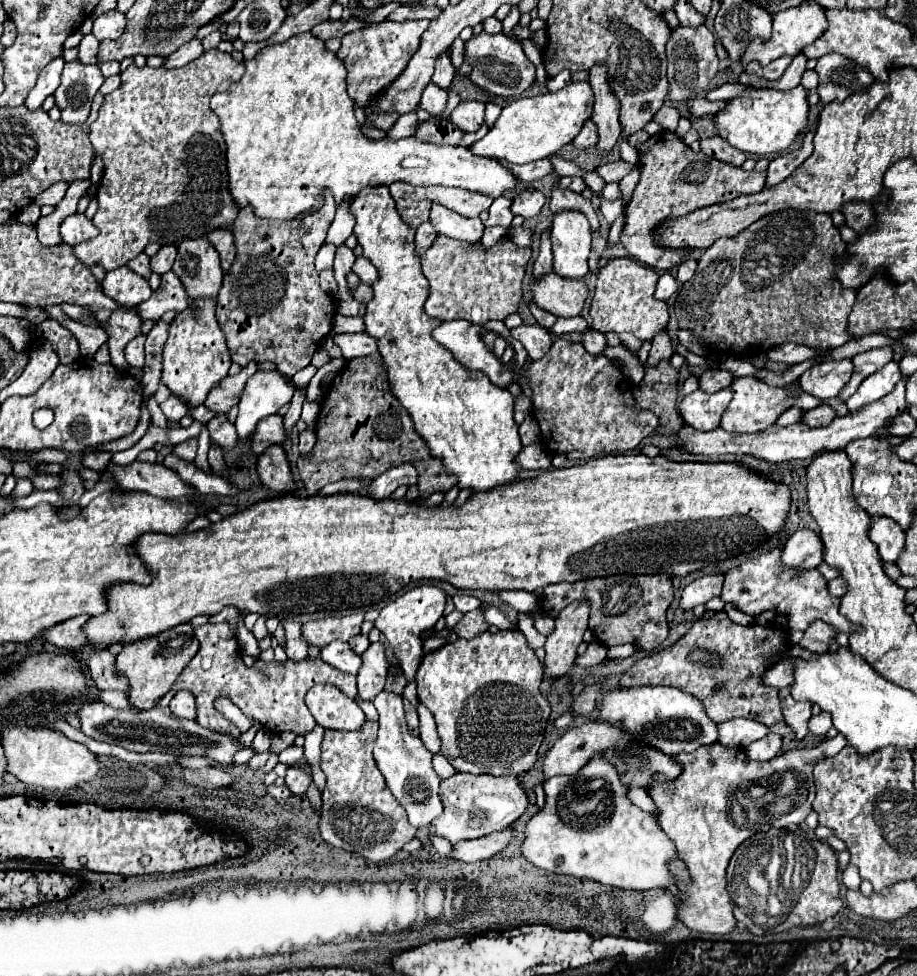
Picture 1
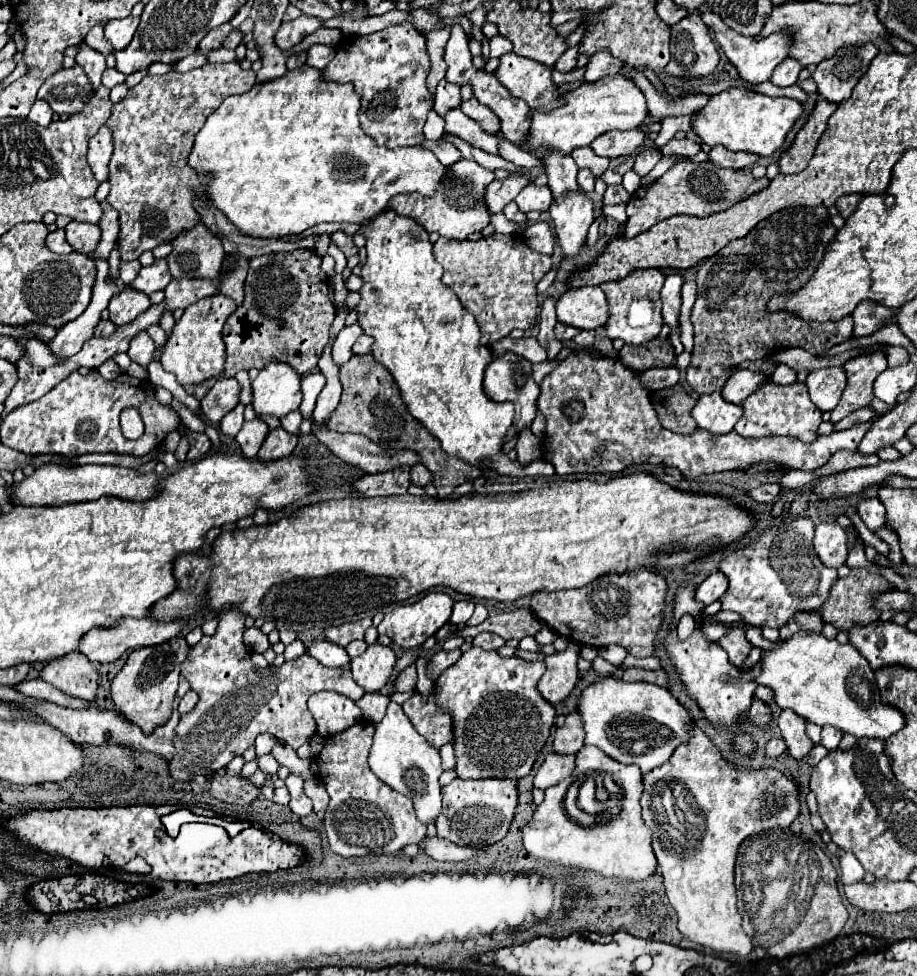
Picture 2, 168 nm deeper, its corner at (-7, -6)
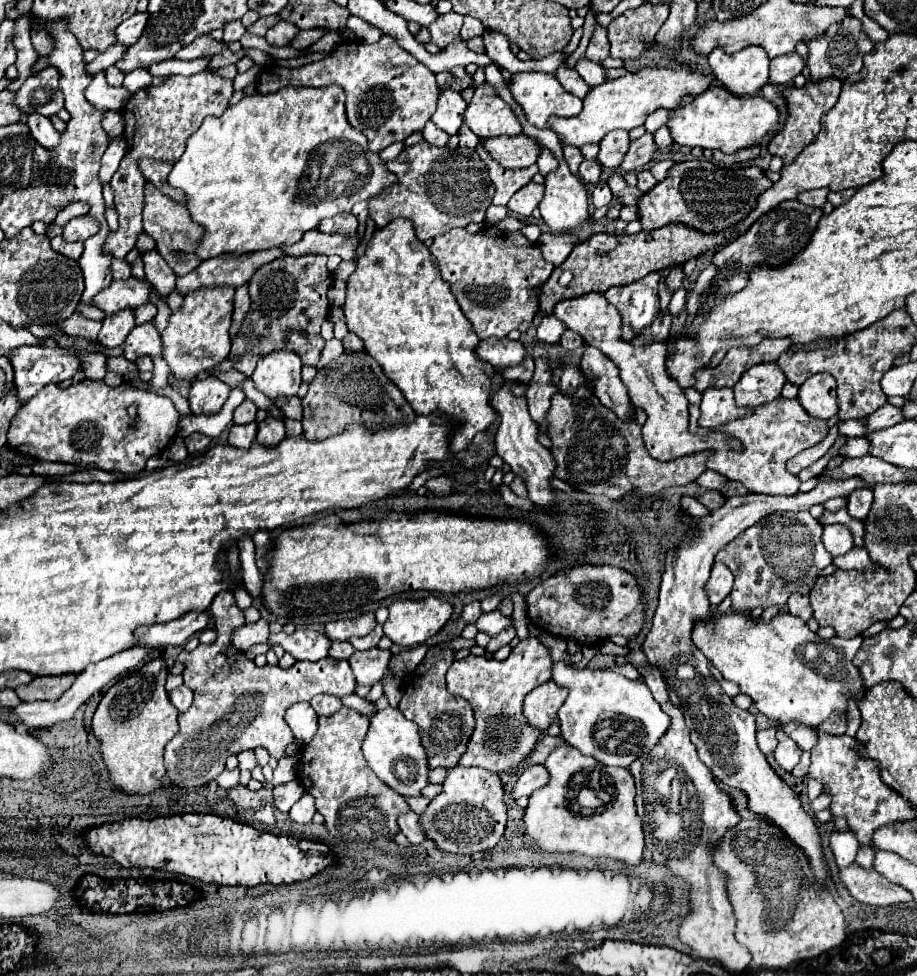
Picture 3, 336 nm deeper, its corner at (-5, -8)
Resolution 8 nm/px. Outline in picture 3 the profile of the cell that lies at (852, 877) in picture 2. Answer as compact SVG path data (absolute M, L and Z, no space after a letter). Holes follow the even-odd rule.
M843 831L843 833L831 833L829 837L831 841L831 851L835 855L837 867L849 867L855 861L855 855L859 851L859 843L855 839L855 835L851 831Z

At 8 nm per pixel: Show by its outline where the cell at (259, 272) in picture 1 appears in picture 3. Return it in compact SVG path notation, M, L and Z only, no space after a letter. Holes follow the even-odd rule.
M325 255L285 257L259 267L249 281L251 309L243 321L243 331L231 341L229 361L233 369L251 375L257 361L273 351L293 351L301 357L303 365L317 365L325 339L321 337L321 323L329 315L327 289L333 275L325 267Z

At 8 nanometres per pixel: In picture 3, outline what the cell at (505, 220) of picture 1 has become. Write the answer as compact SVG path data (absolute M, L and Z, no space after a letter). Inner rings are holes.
M463 123L463 125L461 125L458 137L459 145L472 151L476 151L476 145L479 142L479 138L468 128L467 124Z

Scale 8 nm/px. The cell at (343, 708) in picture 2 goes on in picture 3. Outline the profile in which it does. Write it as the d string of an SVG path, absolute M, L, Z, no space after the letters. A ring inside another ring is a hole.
M315 695L311 699L311 707L317 711L317 715L335 715L335 711L339 711L343 707L339 697L333 695Z

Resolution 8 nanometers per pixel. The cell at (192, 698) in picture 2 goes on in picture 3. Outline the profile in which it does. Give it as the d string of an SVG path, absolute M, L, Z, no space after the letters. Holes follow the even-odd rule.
M181 685L181 687L177 687L175 691L169 693L169 699L177 707L177 711L187 711L193 703L193 693L185 685Z

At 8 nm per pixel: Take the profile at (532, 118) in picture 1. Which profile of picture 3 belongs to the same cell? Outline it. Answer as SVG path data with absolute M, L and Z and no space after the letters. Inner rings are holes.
M641 69L637 73L627 73L625 77L605 81L597 87L591 87L589 93L583 97L583 109L575 117L551 117L549 127L555 131L555 135L561 139L561 145L573 145L573 147L583 147L587 143L599 143L609 131L615 129L625 129L631 131L639 125L645 123L647 115L655 111L657 107L665 109L675 109L679 107L679 99L683 95L699 95L703 93L709 83L711 75L701 75L693 73L687 69Z

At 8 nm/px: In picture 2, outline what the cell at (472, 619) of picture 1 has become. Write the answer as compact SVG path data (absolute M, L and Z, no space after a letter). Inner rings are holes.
M479 633L479 635L473 639L473 645L491 651L491 649L499 649L501 645L505 645L505 641L503 641L499 635L495 635L495 633Z

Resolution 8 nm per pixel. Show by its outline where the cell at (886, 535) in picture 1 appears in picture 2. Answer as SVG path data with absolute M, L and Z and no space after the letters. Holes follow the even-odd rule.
M865 497L859 501L857 505L857 513L863 519L863 523L873 531L879 527L885 527L885 507L881 505L881 501L877 501L877 497Z

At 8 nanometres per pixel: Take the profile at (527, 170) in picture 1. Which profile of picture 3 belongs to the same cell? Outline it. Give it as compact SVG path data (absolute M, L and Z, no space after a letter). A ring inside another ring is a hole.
M427 121L427 125L423 127L423 137L427 143L431 143L435 147L445 147L449 143L449 135L445 131L441 131L433 121Z

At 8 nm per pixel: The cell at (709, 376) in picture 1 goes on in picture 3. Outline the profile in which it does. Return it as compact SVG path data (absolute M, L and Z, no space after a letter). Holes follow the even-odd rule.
M777 363L753 365L735 383L735 401L739 403L739 407L759 407L777 399L781 395L783 383L785 373L779 369Z

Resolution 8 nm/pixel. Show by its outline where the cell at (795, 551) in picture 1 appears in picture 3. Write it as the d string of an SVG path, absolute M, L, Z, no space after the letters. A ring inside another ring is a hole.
M825 525L821 539L833 557L845 555L853 547L853 537L845 525Z

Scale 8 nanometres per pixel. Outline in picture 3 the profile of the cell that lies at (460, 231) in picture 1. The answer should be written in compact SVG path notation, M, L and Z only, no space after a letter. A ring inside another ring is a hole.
M421 141L405 147L397 159L387 161L387 169L393 171L399 181L369 201L369 217L377 229L385 227L395 217L405 217L413 223L421 241L443 235L455 227L483 223L485 211L495 193L487 165L475 151L469 151L461 145L433 147L427 141Z

